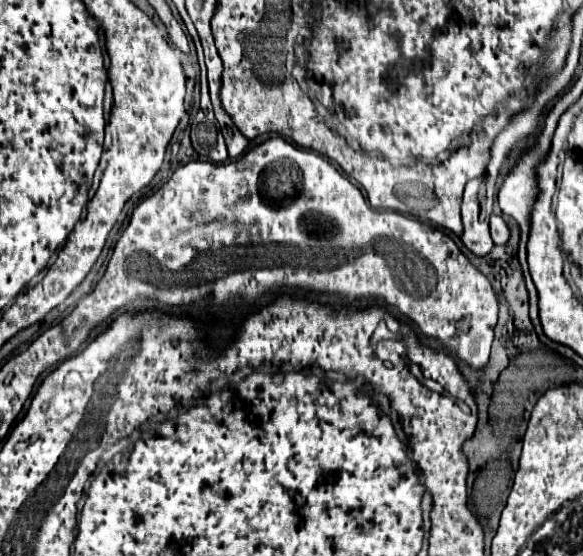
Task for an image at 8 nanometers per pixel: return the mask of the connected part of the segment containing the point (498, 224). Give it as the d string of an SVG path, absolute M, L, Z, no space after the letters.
M491 215L491 237L497 245L505 245L509 239L509 227L499 215Z

